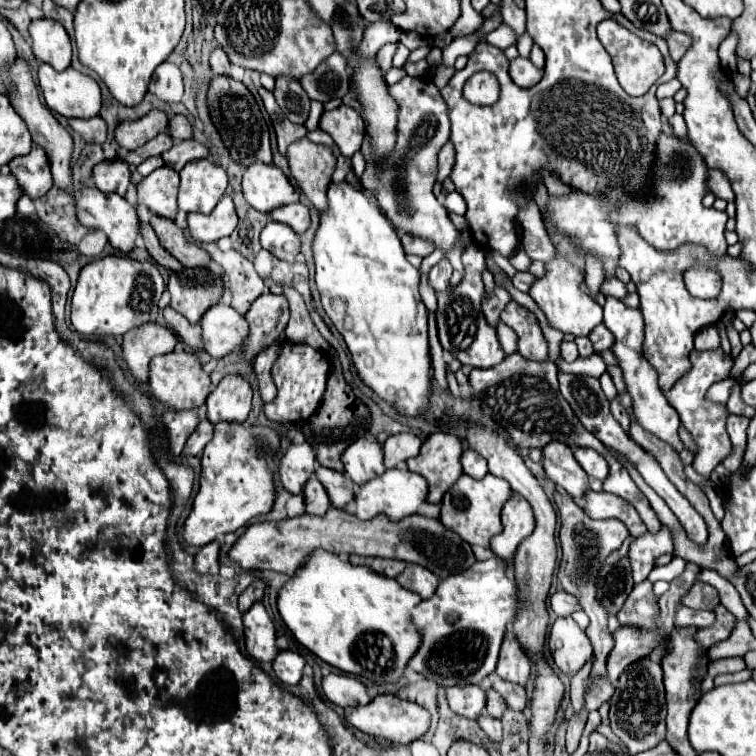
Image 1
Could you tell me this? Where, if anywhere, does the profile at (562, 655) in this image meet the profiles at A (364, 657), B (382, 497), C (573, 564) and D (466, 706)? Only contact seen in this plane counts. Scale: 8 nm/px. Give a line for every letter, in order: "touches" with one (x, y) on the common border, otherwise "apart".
A: apart
B: apart
C: touches (590, 642)
D: apart

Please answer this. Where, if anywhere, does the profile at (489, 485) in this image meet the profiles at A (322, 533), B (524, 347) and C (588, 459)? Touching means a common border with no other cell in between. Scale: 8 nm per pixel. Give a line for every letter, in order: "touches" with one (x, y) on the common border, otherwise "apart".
A: touches (454, 532)
B: apart
C: apart

